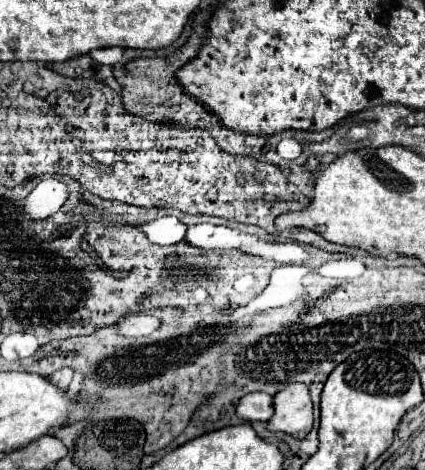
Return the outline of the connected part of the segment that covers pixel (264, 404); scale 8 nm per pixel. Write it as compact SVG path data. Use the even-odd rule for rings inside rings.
M247 393L237 403L237 417L245 421L267 421L273 415L273 397L267 393Z

